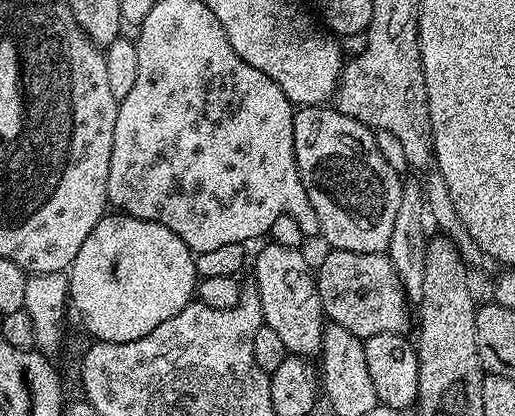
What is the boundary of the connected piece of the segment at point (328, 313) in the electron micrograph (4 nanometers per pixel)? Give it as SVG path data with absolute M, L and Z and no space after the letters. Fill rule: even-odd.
M336 248L328 251L328 256L317 264L315 285L321 298L323 315L337 326L345 326L349 334L368 340L373 334L403 334L407 328L407 307L409 301L403 292L401 282L391 265L391 259L382 252L354 252Z

